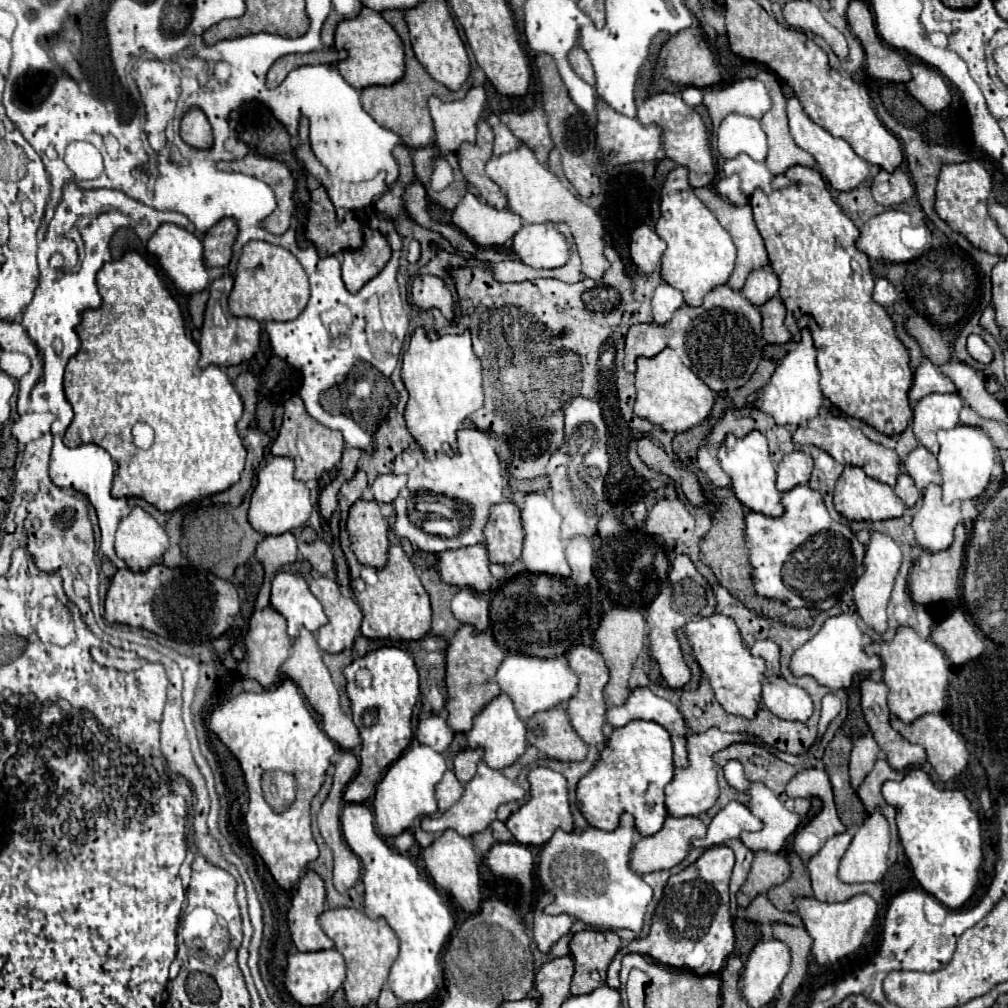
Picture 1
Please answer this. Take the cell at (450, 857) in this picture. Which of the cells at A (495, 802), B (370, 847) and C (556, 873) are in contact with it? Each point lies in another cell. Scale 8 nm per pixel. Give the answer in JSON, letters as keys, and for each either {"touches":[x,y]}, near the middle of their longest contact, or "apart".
{"A":{"touches":[455,831]},"B":{"touches":[434,884]},"C":"apart"}

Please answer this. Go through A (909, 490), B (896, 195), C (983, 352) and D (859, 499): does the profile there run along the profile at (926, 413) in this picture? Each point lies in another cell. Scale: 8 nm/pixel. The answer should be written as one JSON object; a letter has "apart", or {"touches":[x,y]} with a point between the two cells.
{"A":"apart","B":"apart","C":"apart","D":"apart"}

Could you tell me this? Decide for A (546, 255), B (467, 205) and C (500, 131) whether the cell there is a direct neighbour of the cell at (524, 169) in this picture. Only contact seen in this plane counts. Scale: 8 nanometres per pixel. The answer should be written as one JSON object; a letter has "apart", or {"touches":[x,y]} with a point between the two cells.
{"A":{"touches":[538,223]},"B":{"touches":[515,213]},"C":{"touches":[508,151]}}

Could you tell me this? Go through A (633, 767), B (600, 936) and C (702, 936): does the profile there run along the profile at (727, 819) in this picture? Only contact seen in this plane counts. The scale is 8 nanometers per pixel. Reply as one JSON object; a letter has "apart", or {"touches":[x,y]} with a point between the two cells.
{"A":"apart","B":"apart","C":{"touches":[715,846]}}

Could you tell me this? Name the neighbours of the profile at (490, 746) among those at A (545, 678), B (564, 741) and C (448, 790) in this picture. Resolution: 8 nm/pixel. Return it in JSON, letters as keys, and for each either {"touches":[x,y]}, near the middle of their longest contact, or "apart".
{"A":{"touches":[513,705]},"B":{"touches":[526,732]},"C":"apart"}

